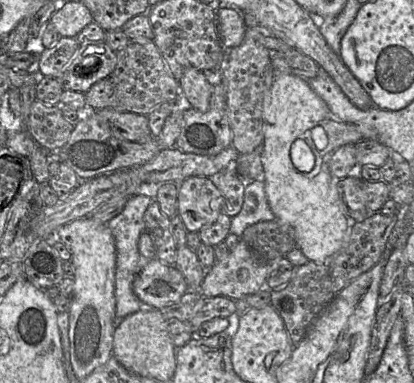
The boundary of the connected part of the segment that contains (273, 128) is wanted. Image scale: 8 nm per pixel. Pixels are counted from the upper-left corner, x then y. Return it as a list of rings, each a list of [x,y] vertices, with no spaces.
[[[275,72],[263,105],[261,179],[265,184],[269,207],[276,219],[293,229],[297,247],[314,263],[323,263],[346,244],[350,227],[355,221],[345,214],[337,189],[337,182],[341,179],[336,179],[330,173],[329,160],[333,153],[321,156],[317,149],[311,149],[315,155],[315,167],[309,173],[302,173],[294,167],[290,150],[293,142],[303,132],[331,118],[329,107],[306,80],[291,73]]]

